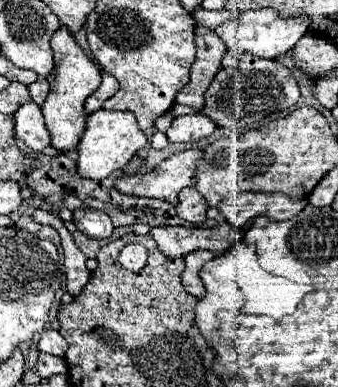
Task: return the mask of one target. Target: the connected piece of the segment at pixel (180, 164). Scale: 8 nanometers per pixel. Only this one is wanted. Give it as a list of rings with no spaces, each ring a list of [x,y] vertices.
[[[201,149],[181,151],[149,173],[115,179],[113,187],[123,195],[151,197],[179,205],[179,191],[183,187],[195,185],[195,171],[191,167],[195,167],[195,161],[199,157]]]

